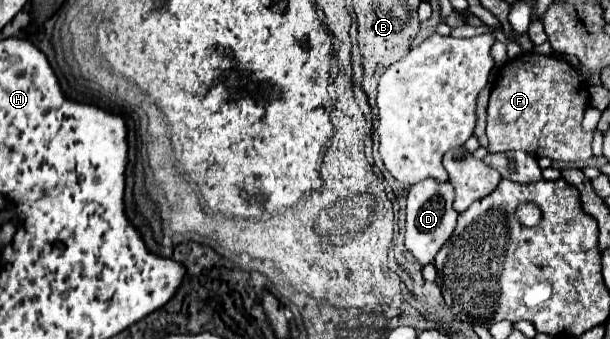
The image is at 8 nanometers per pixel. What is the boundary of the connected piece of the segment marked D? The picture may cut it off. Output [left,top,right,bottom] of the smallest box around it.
[405,180,457,266]

